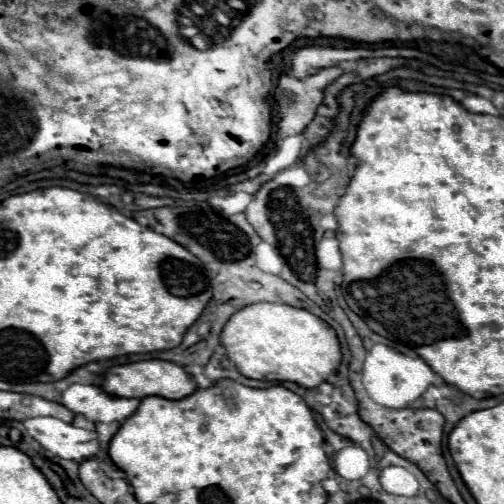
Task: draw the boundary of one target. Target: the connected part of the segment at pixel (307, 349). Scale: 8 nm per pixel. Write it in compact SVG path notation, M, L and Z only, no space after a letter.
M258 302L242 308L228 320L224 332L220 336L224 348L228 350L228 358L236 364L236 368L252 378L252 380L268 380L268 382L294 382L302 388L318 388L322 382L328 382L342 364L342 350L336 332L318 316L308 310L286 306L286 304L268 304Z

